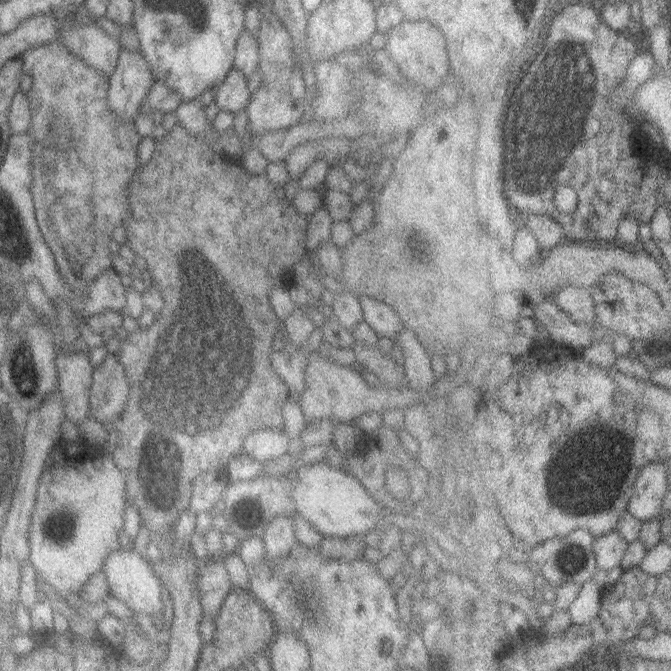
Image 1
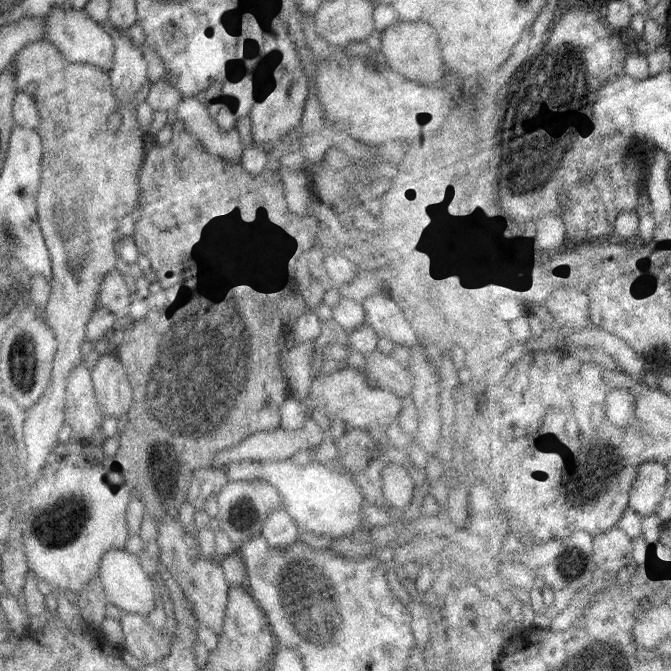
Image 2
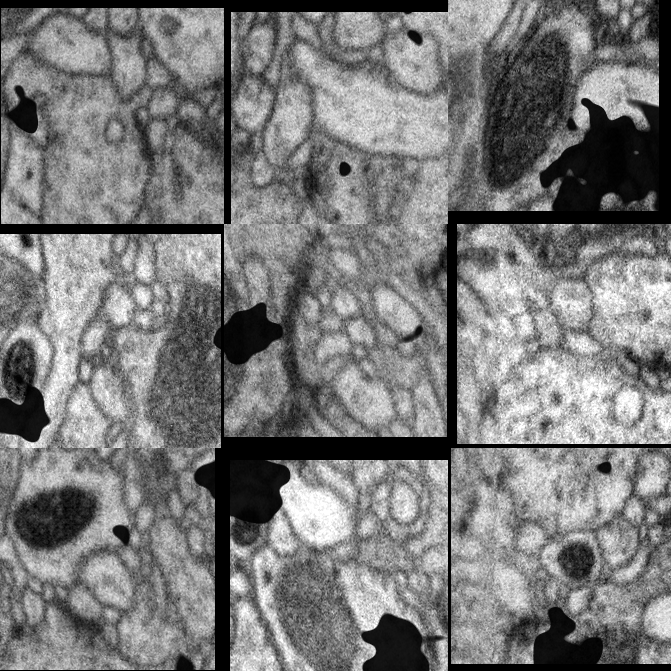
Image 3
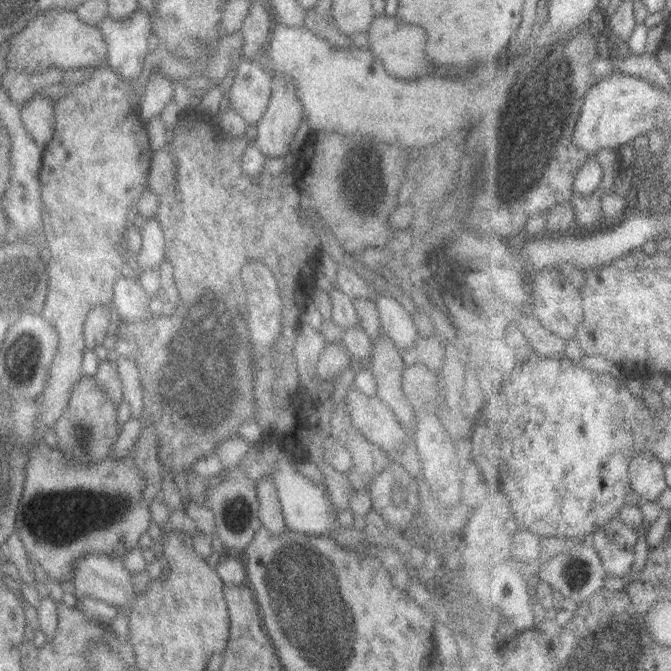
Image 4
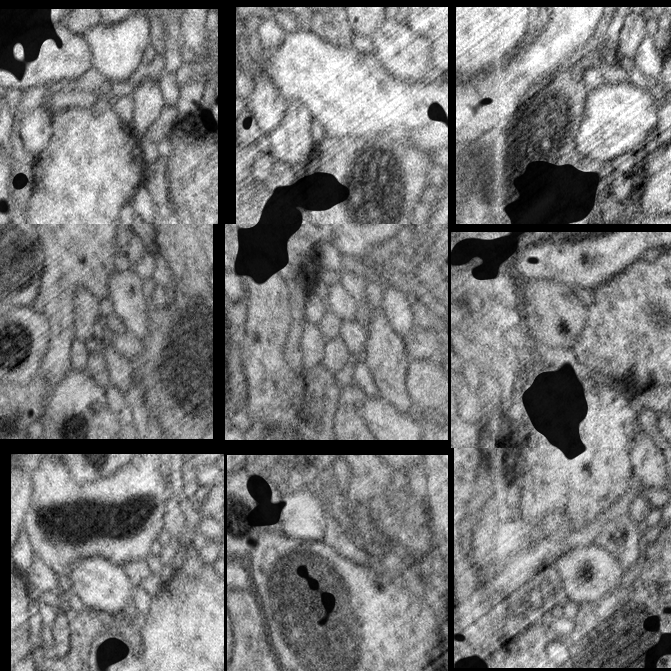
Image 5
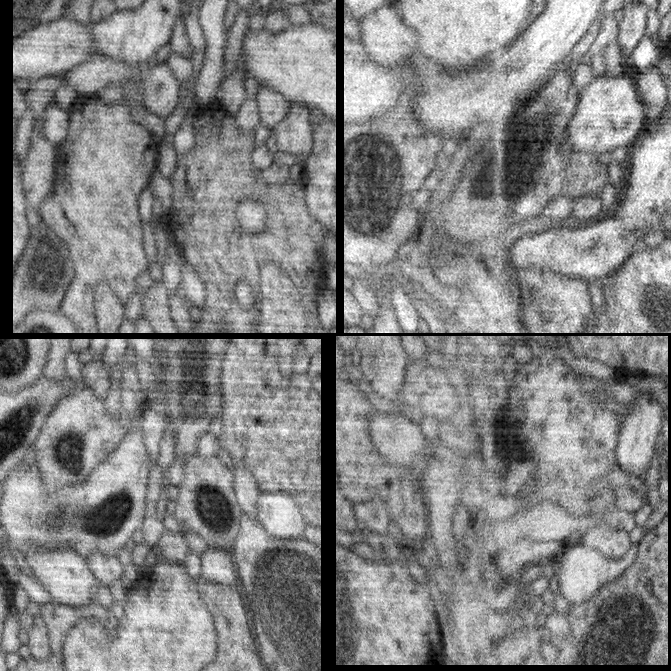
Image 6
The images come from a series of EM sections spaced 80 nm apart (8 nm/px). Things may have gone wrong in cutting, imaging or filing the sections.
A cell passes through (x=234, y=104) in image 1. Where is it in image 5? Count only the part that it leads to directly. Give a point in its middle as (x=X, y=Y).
(x=268, y=109)

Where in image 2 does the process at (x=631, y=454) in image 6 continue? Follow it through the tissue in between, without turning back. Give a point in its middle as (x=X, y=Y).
(x=652, y=484)

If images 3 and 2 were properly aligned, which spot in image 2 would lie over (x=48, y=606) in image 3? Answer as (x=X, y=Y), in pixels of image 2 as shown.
(x=57, y=607)

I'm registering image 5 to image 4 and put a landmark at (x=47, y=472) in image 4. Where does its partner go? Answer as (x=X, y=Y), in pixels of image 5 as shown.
(x=57, y=478)

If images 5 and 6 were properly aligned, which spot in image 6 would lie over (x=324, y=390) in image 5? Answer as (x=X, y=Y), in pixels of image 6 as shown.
(x=308, y=401)

